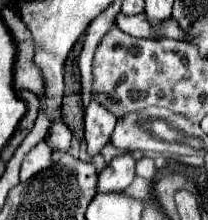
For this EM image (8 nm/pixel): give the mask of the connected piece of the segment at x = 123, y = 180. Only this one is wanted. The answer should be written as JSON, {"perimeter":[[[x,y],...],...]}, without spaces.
{"perimeter":[[[130,153],[114,157],[98,177],[98,193],[124,191],[136,177],[136,159]]]}

